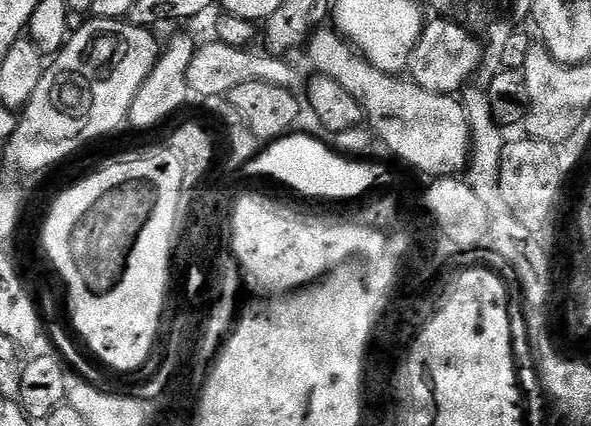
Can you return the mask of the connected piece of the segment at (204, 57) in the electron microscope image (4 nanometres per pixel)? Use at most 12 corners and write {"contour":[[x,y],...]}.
{"contour":[[219,40],[197,45],[186,72],[197,99],[262,80],[296,92],[289,59]]}

